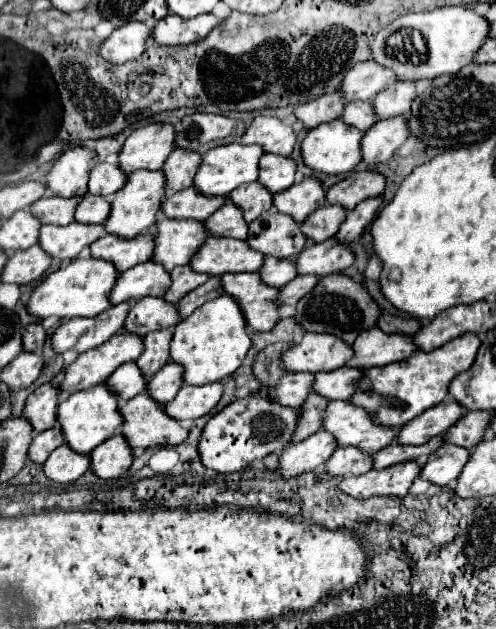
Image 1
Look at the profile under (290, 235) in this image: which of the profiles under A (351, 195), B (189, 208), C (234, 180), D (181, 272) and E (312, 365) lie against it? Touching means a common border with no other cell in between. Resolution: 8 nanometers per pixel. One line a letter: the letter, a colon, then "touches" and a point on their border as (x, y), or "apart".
A: apart
B: apart
C: apart
D: apart
E: apart

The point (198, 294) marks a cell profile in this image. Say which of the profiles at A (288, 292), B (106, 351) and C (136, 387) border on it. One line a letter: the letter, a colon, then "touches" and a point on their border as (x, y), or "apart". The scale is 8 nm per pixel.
A: apart
B: apart
C: apart

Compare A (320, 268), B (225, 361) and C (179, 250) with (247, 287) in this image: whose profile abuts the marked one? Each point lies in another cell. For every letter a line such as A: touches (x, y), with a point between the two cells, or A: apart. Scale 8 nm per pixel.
A: apart
B: touches (239, 309)
C: apart

